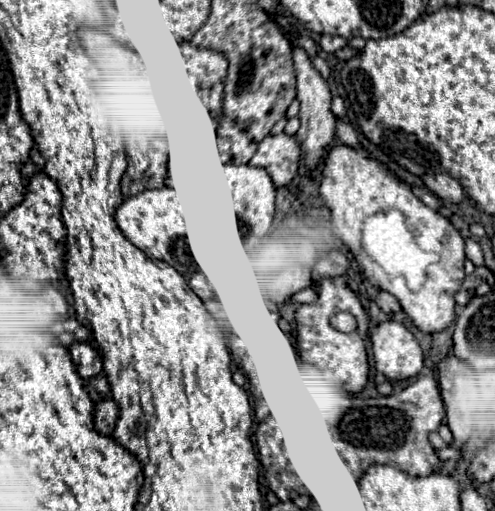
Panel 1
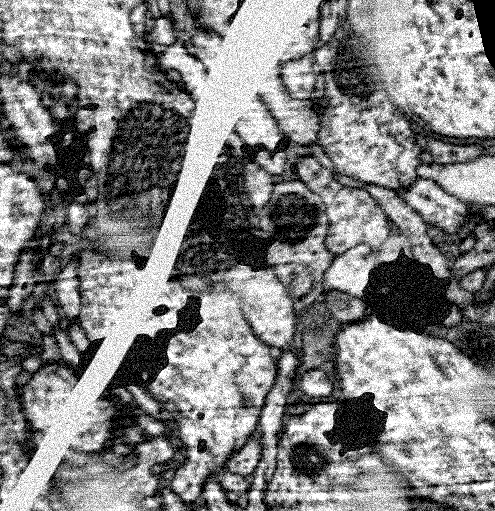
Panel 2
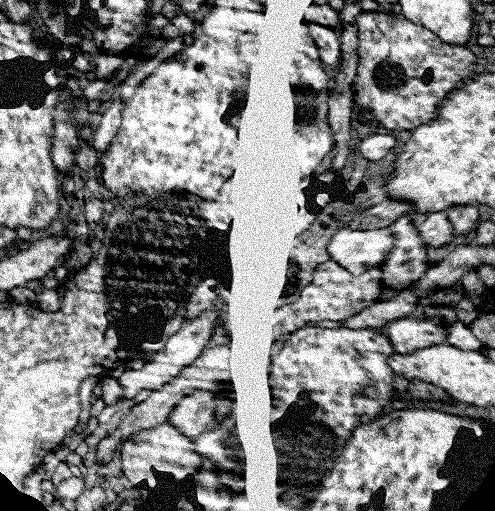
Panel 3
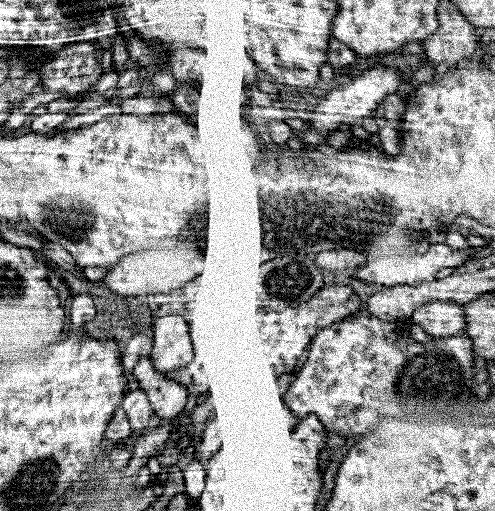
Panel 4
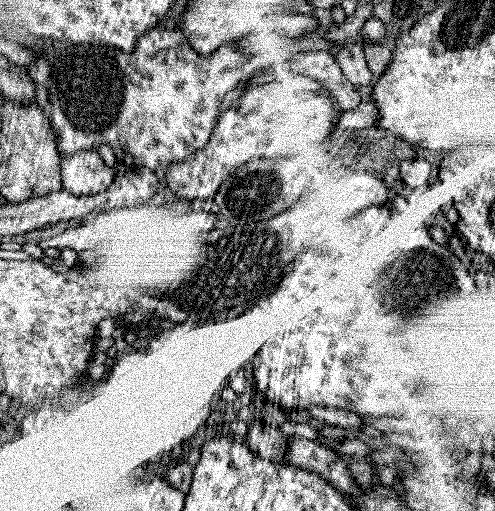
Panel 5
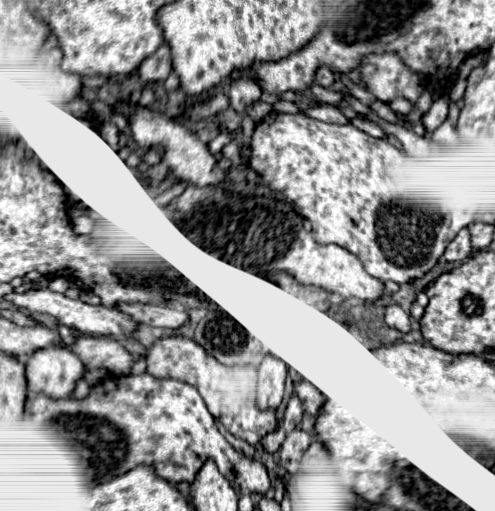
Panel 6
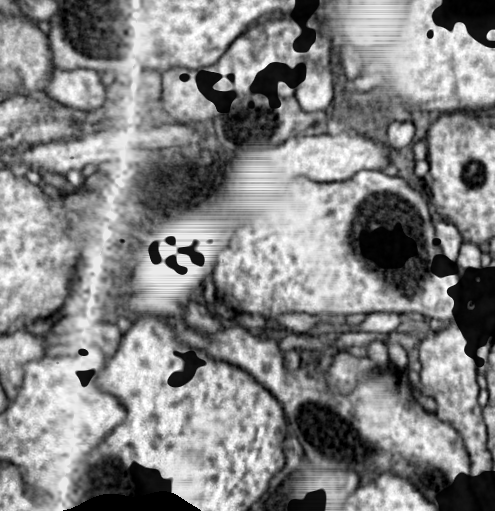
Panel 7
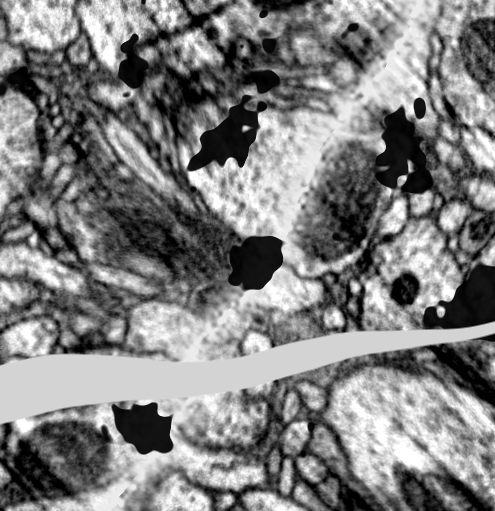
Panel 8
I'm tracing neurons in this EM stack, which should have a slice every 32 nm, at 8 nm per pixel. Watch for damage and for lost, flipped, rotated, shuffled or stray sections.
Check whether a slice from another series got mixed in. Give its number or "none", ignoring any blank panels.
1

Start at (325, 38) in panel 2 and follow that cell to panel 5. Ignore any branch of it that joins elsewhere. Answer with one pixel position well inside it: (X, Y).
(11, 81)

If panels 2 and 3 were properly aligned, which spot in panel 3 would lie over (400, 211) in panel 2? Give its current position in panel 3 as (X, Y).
(380, 313)

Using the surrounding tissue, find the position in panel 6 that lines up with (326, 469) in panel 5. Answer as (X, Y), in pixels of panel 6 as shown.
(294, 66)

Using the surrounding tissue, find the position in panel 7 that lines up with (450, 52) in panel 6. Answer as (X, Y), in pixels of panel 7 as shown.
(396, 406)

